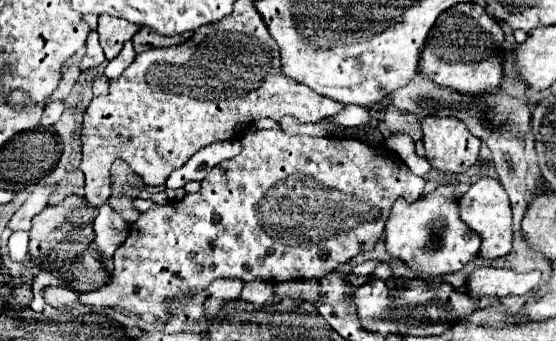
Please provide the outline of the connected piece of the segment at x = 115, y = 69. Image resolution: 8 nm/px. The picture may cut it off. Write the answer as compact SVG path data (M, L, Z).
M127 42L125 46L123 46L123 52L115 58L115 60L111 60L109 64L107 64L107 68L105 68L105 76L109 78L109 80L113 80L113 78L117 78L133 60L135 60L135 50L133 50L133 44L131 42Z

